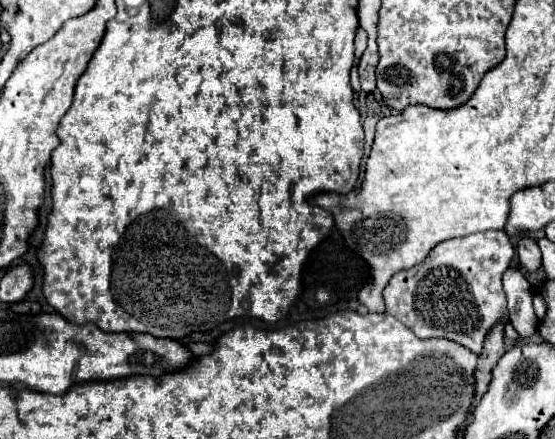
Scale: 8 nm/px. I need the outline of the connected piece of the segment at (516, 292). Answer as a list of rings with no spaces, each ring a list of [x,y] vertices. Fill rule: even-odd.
[[[510,267],[503,275],[503,290],[508,300],[508,314],[510,324],[522,338],[530,338],[536,332],[538,318],[532,310],[534,292],[526,280],[525,274]]]

